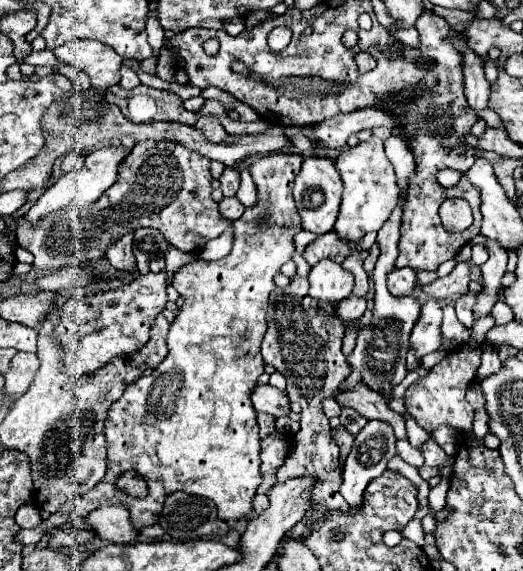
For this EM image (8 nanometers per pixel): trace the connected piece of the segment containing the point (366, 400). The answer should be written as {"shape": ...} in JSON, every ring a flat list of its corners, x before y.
{"shape":[[357,383,353,389,339,389,337,395,333,395,333,399,341,405,341,407,351,407,357,413,361,413,367,419,379,419,379,421,387,421,393,429,395,435,399,439,407,439,407,431,405,431,405,419,391,411,387,407,387,399,383,399,379,393,369,391,365,383]]}

